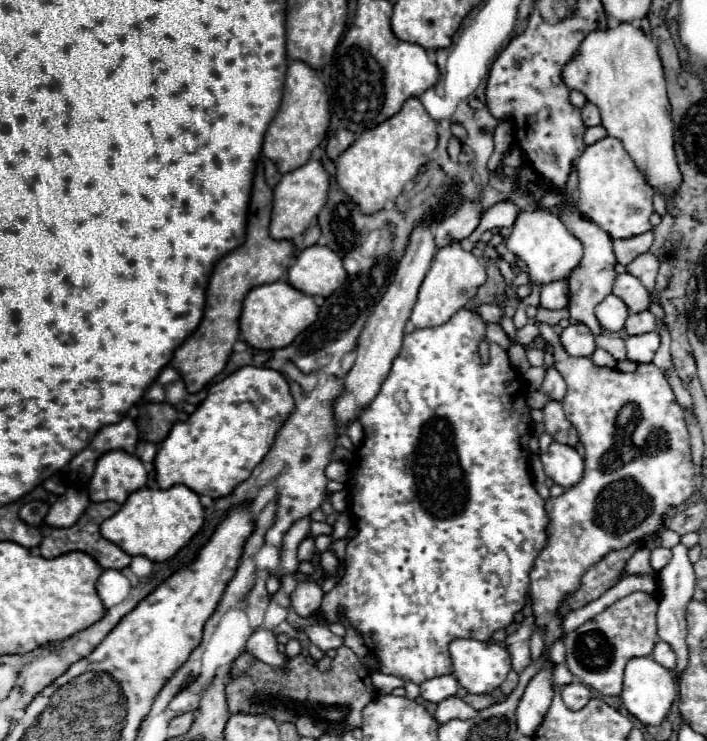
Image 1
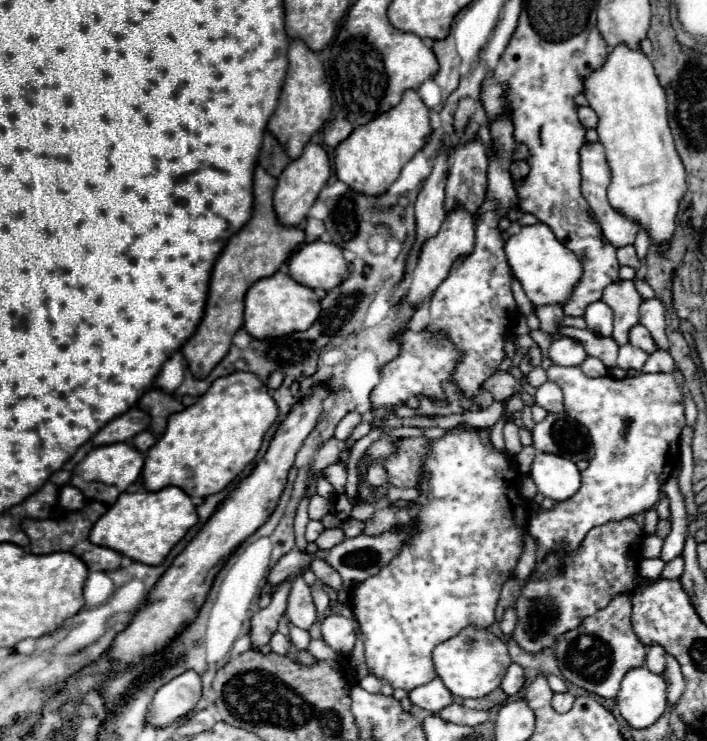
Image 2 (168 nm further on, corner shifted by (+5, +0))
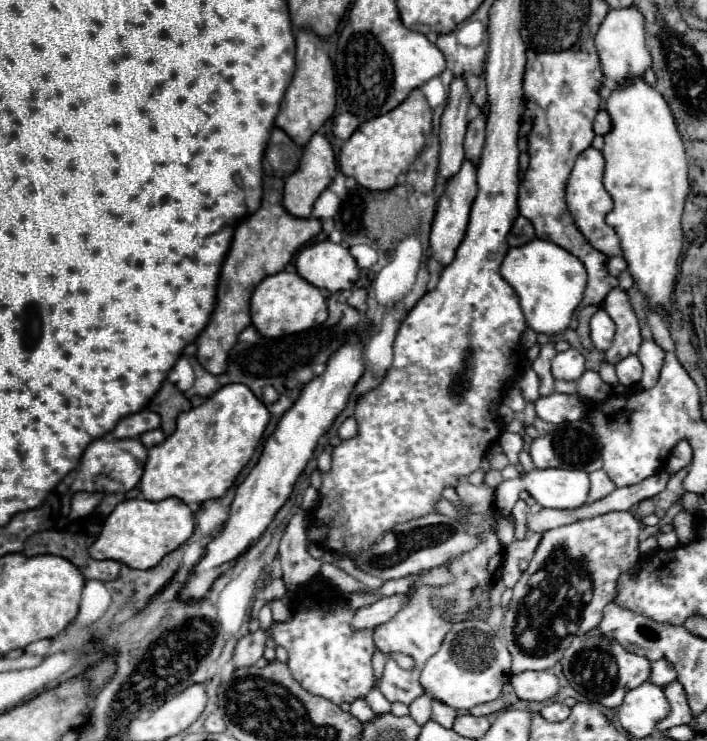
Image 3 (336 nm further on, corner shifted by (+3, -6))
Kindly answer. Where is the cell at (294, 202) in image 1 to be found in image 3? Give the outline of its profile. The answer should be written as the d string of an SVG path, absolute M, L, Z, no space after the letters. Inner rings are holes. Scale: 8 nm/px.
M314 134L314 138L304 146L304 152L302 152L298 170L286 178L282 206L284 206L292 216L296 216L296 218L310 218L312 206L314 206L316 198L330 186L330 182L334 180L334 176L336 176L334 150L332 150L330 142L328 142L322 134Z

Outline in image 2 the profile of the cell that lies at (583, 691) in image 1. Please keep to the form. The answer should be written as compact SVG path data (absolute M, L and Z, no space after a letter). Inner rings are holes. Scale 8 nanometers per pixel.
M564 692L564 694L554 694L554 698L552 698L552 708L556 710L556 712L568 712L570 708L572 708L572 704L574 704L574 696L570 694L570 692Z

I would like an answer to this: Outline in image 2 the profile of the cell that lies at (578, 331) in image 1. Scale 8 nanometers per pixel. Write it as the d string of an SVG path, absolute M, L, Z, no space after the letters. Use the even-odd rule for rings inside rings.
M566 336L554 340L548 354L550 354L552 362L560 364L560 366L580 366L588 356L578 340L566 338Z

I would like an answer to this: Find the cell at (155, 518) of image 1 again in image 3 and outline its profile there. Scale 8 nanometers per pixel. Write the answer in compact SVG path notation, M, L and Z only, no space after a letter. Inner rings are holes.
M144 498L120 502L112 514L104 520L102 532L90 546L90 556L98 560L118 560L130 568L148 570L160 564L160 560L180 548L194 532L194 514L178 498L166 498L150 502Z

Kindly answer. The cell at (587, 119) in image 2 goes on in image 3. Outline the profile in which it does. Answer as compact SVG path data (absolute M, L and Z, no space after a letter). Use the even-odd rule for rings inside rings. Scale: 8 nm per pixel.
M600 110L598 114L596 114L596 118L594 118L594 132L596 134L606 134L608 130L610 130L610 116L608 116L608 112L606 110Z

